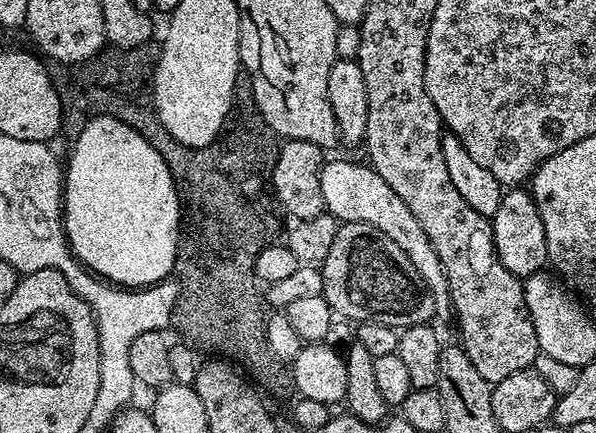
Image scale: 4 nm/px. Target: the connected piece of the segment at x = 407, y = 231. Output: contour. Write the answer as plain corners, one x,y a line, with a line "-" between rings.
333,160
329,164
328,161
321,170
321,189
328,215
346,224
370,224
375,230
387,234
387,238
391,238
391,242
411,258
411,266
419,270
419,278
423,278
429,287
434,313
438,317
450,315
447,274
439,262
439,254
435,254
435,246
431,246
431,238
427,238
423,226
419,226
419,218
411,214
409,204
403,202
403,198
399,198
383,178
379,178
374,168
365,162
352,164
349,160

